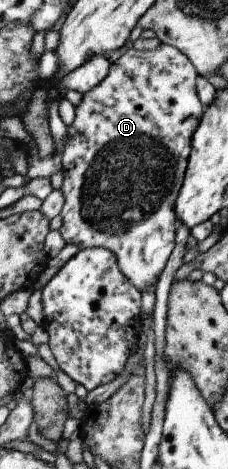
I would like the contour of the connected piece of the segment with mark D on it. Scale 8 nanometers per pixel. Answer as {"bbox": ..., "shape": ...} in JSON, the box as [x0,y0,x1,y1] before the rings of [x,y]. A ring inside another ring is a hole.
{"bbox":[59,44,204,290],"shape":[[[160,44],[149,51],[136,51],[128,49],[124,55],[120,55],[114,63],[108,67],[107,75],[90,91],[86,91],[80,99],[80,103],[74,109],[74,120],[67,127],[65,144],[62,149],[62,193],[63,205],[60,211],[62,226],[59,233],[65,244],[73,244],[78,251],[82,249],[102,248],[110,251],[116,259],[118,270],[138,289],[145,290],[146,287],[156,286],[158,275],[162,273],[166,261],[175,245],[176,219],[174,217],[174,199],[180,190],[180,183],[184,176],[187,160],[190,154],[191,137],[198,127],[204,107],[201,105],[196,92],[197,73],[190,61],[170,45]]]}

